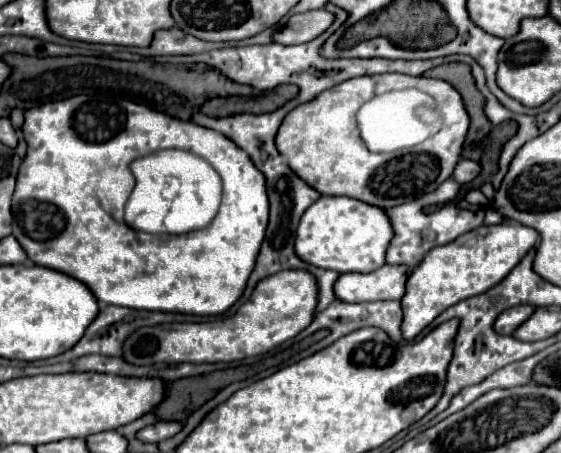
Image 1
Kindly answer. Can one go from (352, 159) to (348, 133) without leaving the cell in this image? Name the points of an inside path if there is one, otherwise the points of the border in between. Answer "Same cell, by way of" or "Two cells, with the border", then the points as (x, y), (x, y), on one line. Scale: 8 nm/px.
Same cell, by way of (343, 143)

